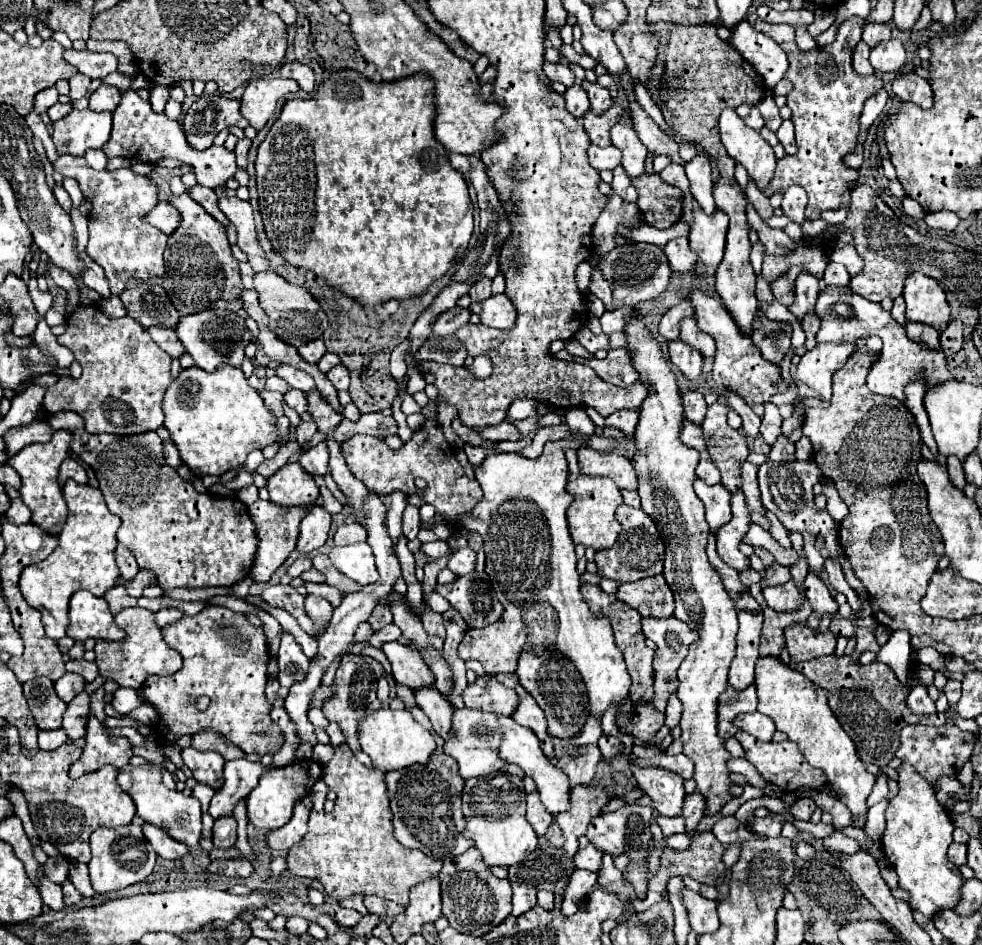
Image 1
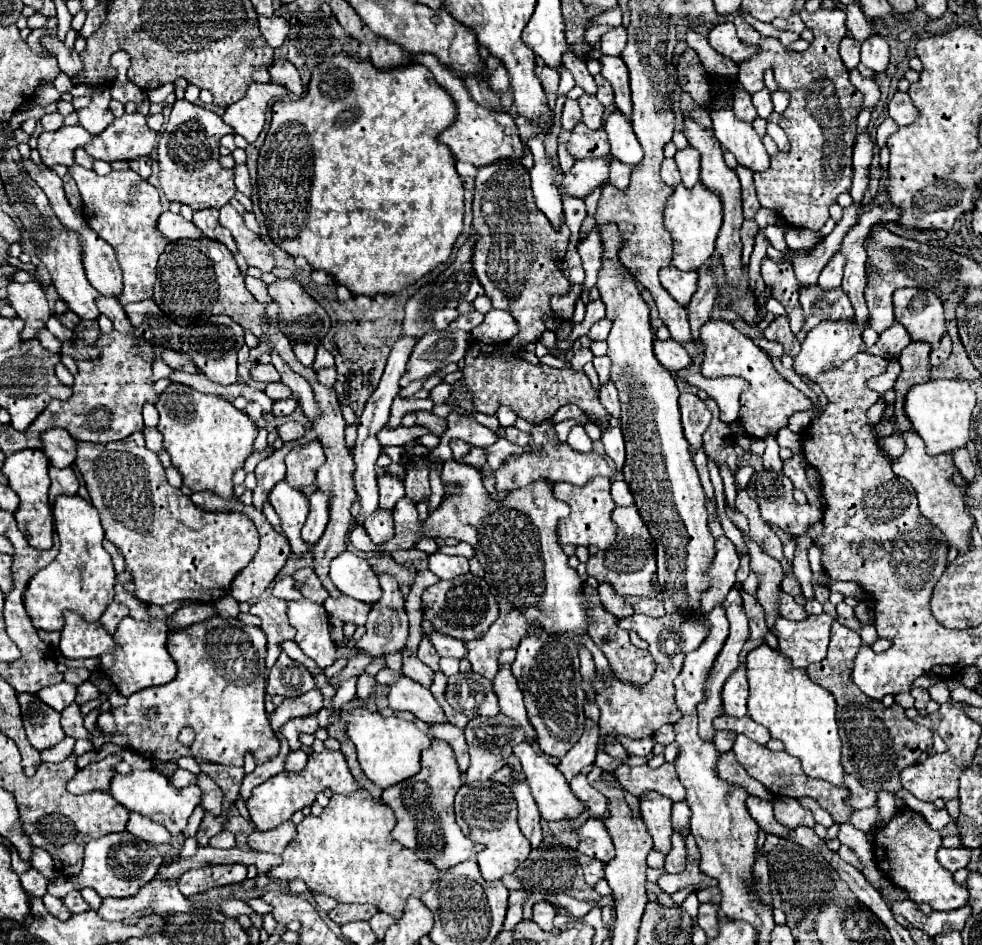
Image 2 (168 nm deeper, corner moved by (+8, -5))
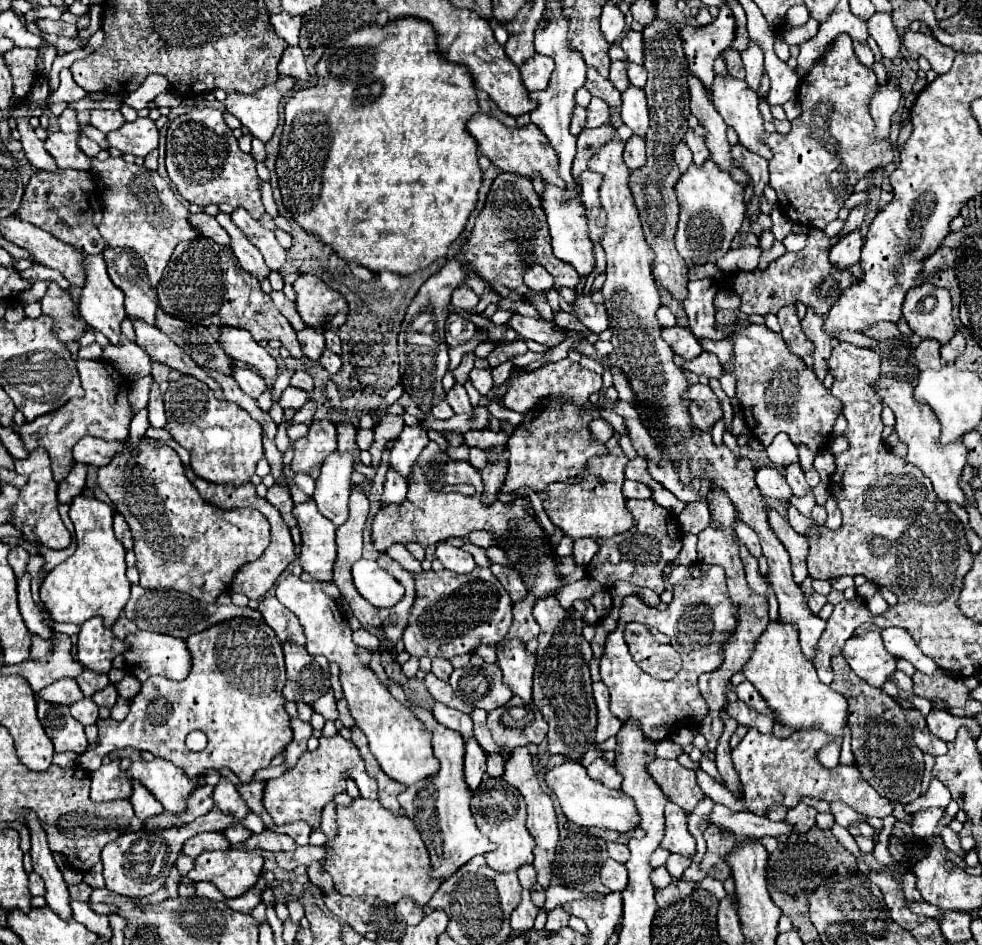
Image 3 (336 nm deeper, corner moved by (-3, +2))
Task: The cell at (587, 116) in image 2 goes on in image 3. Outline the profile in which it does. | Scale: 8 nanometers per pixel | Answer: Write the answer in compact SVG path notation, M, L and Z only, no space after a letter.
M599 97L591 99L587 111L589 111L587 127L599 127L599 125L609 121L609 105L603 99L599 99Z

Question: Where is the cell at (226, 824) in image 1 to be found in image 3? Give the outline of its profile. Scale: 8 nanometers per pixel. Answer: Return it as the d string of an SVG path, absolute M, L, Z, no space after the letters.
M235 823L235 825L229 825L225 831L225 837L229 839L229 843L231 845L237 845L237 843L243 843L243 841L247 841L249 837L251 837L251 831L247 829L247 827L243 827L241 823Z

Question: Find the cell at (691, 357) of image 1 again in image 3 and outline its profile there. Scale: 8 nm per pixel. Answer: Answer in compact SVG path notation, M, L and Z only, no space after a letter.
M681 325L663 329L663 339L671 345L671 349L673 349L679 357L683 357L683 359L687 359L687 361L699 357L701 351L703 351L701 345L699 345L699 341L697 341L697 337L695 337L687 327L681 327Z

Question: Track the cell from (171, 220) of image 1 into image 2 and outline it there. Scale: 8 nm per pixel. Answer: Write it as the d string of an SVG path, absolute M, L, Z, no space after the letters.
M162 212L158 220L158 230L172 242L182 240L182 238L204 238L200 228L184 220L180 214L172 214L172 212Z

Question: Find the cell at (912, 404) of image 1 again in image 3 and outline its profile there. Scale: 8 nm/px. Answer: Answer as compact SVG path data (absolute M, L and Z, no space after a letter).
M923 339L915 347L915 363L917 369L939 369L941 367L941 357L939 357L939 341L933 339Z

